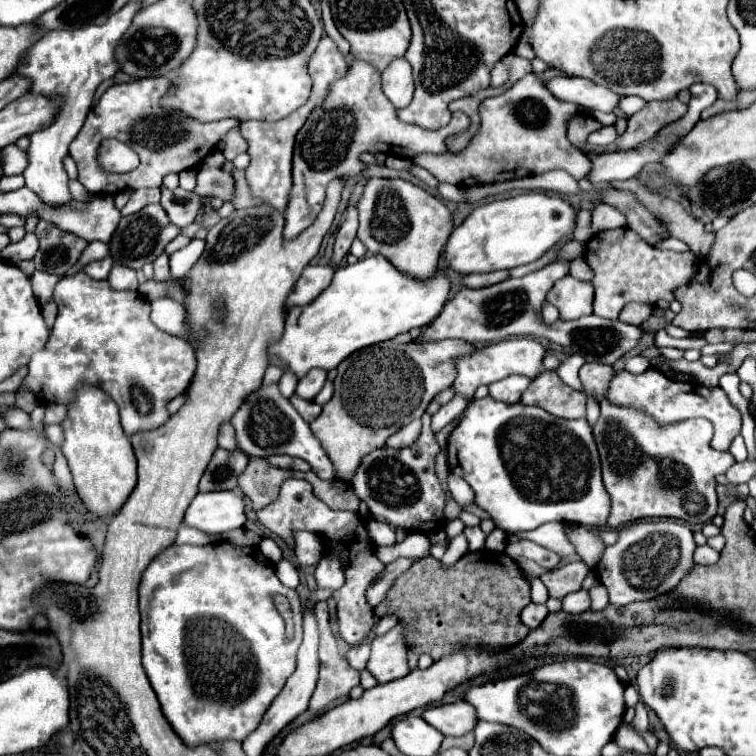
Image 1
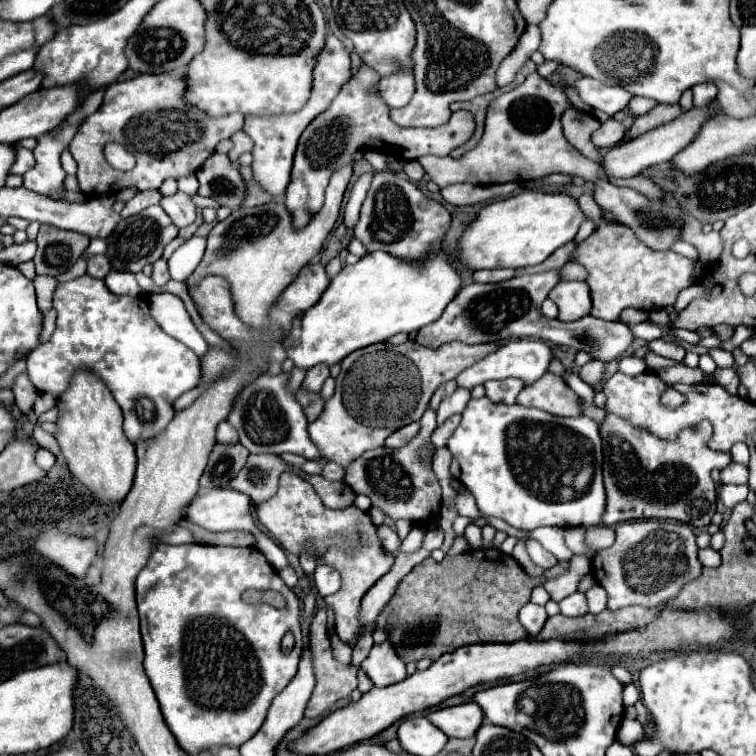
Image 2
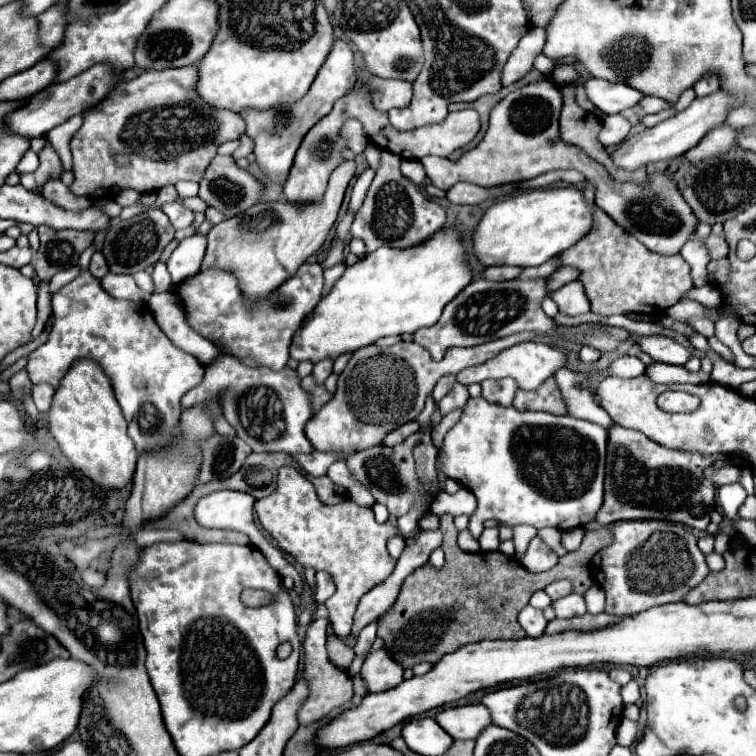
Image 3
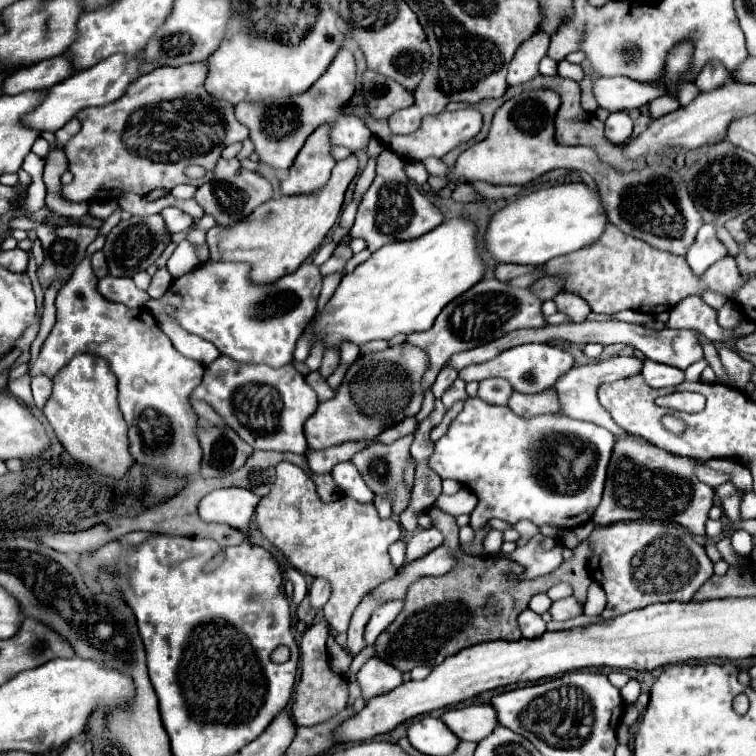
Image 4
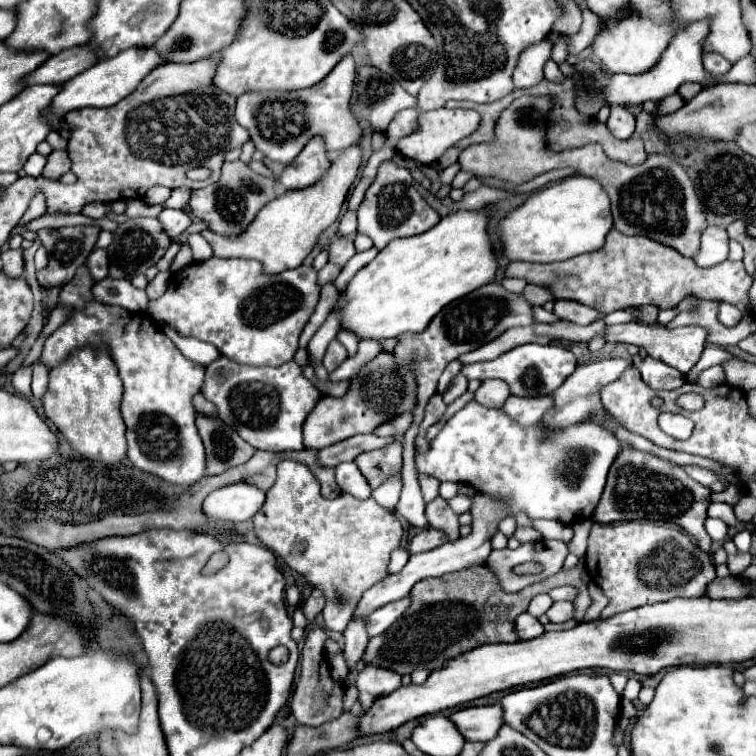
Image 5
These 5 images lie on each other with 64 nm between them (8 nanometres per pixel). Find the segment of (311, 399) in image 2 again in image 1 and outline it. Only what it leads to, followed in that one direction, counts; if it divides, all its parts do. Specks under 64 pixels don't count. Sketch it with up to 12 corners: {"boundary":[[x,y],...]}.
{"boundary":[[296,396],[290,398],[294,408],[306,422],[322,412],[314,400]]}

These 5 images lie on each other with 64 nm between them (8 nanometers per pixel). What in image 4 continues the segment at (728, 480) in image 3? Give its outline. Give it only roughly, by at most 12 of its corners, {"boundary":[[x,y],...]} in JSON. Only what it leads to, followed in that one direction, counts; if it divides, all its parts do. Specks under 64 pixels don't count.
{"boundary":[[696,466],[694,474],[712,488],[728,482],[726,474],[708,466]]}

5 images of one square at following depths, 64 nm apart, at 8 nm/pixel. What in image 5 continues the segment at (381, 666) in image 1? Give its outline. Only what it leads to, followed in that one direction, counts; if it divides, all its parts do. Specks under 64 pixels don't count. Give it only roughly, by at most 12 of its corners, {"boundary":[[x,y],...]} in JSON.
{"boundary":[[386,668],[358,672],[362,710],[398,690],[402,676]]}

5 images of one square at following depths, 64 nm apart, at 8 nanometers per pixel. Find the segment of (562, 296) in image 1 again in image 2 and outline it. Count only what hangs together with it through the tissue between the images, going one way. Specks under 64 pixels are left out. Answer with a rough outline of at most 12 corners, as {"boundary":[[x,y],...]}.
{"boundary":[[558,282],[548,296],[564,322],[590,314],[584,282]]}

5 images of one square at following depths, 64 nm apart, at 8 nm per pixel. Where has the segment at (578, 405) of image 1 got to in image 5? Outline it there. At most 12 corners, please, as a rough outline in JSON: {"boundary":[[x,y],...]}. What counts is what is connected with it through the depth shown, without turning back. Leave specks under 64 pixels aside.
{"boundary":[[510,396],[502,412],[522,428],[536,424],[552,406],[550,396]]}

